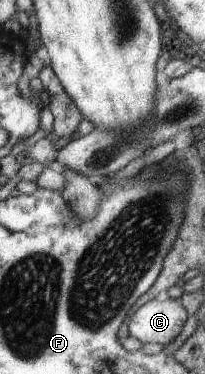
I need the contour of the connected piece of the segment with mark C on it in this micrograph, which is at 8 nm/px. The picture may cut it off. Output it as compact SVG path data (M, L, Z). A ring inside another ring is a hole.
M180 299L149 300L132 313L128 332L143 345L169 344L181 333L187 317L187 310Z

